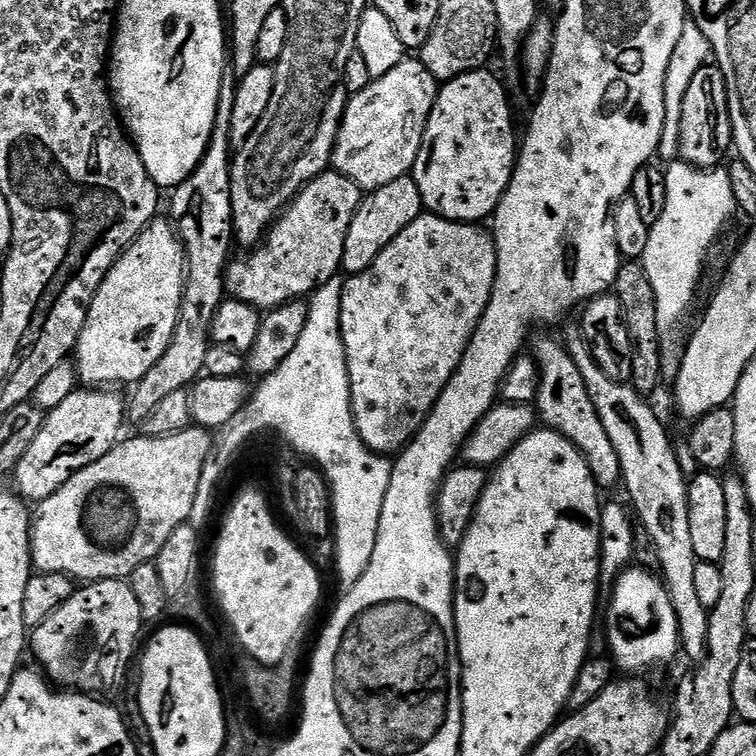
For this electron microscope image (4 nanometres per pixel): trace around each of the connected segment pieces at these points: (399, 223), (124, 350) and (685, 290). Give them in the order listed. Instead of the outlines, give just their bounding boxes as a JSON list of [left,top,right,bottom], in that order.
[[341,175,424,274],[74,219,186,386],[642,160,736,338]]

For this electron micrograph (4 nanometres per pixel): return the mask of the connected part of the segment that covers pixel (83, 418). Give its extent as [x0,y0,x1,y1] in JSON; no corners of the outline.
[14,390,126,502]

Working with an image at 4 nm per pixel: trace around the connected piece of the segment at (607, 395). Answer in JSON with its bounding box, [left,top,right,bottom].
[566,339,710,662]

